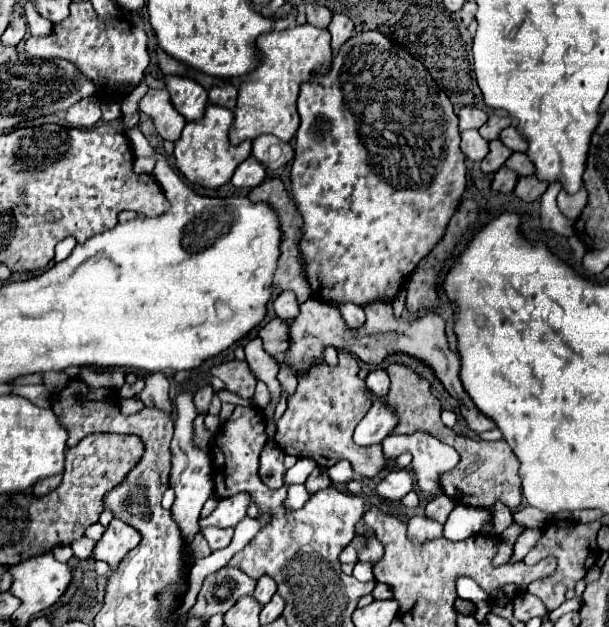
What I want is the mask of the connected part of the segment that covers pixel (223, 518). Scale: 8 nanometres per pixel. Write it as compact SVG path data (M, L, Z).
M236 493L232 497L220 499L218 507L204 519L200 519L200 527L236 527L250 507L252 497L248 493Z

